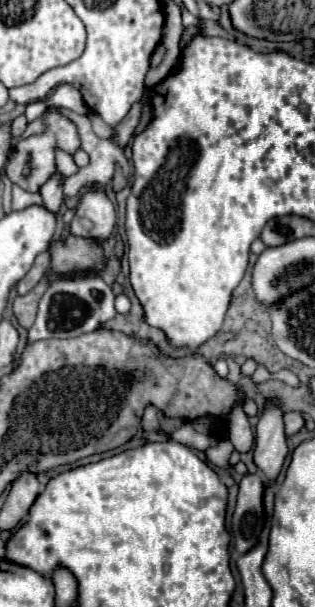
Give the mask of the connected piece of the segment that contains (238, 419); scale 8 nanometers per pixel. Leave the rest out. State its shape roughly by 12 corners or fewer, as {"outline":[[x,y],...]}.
{"outline":[[235,403],[227,415],[231,443],[239,453],[253,449],[253,431]]}

